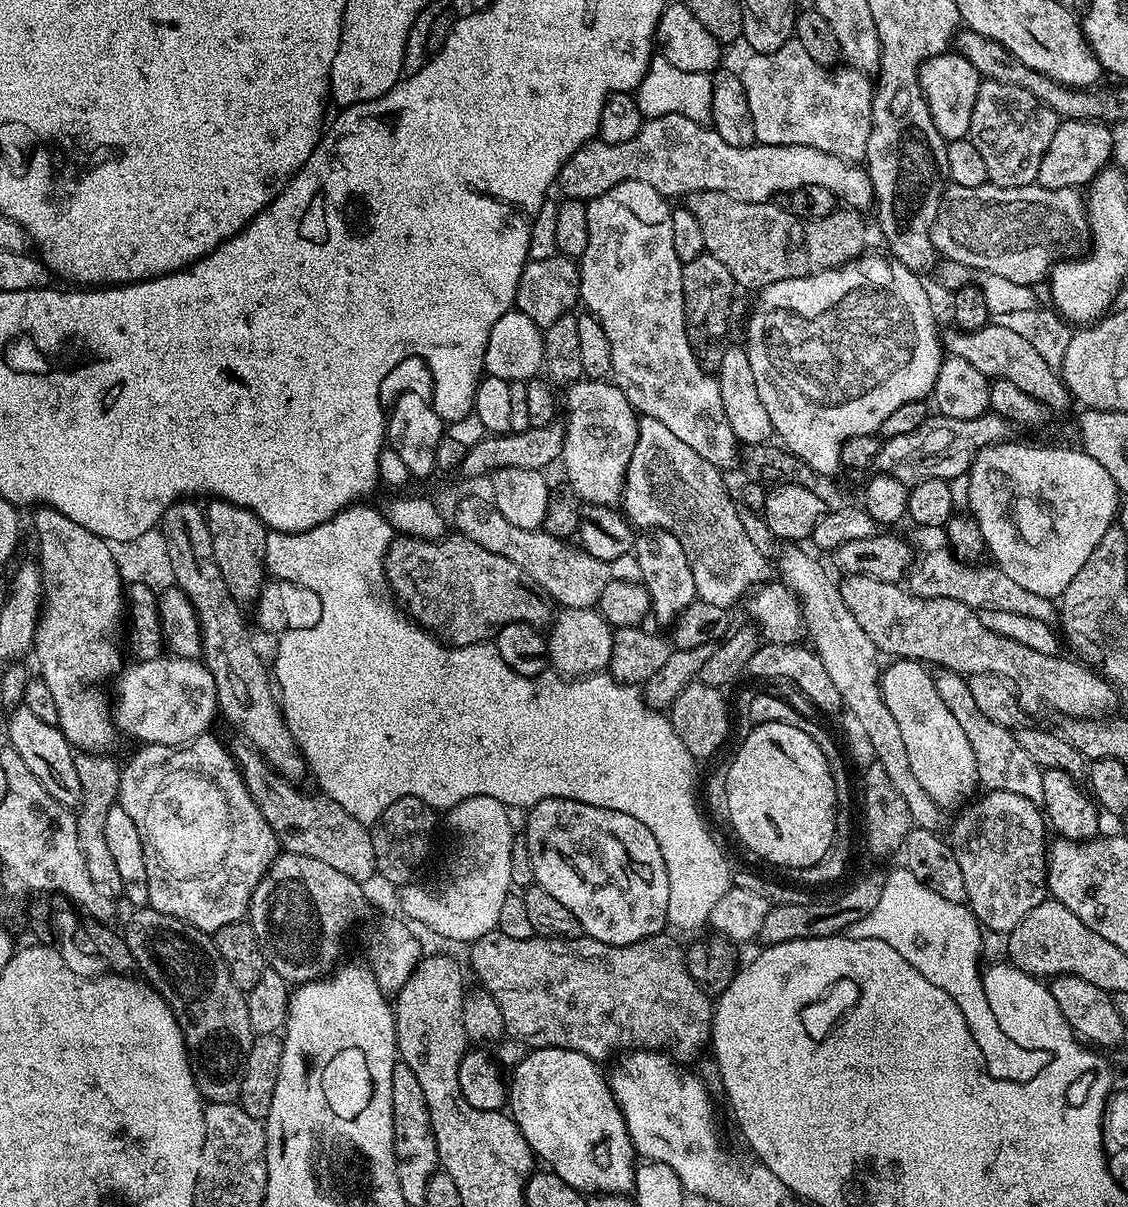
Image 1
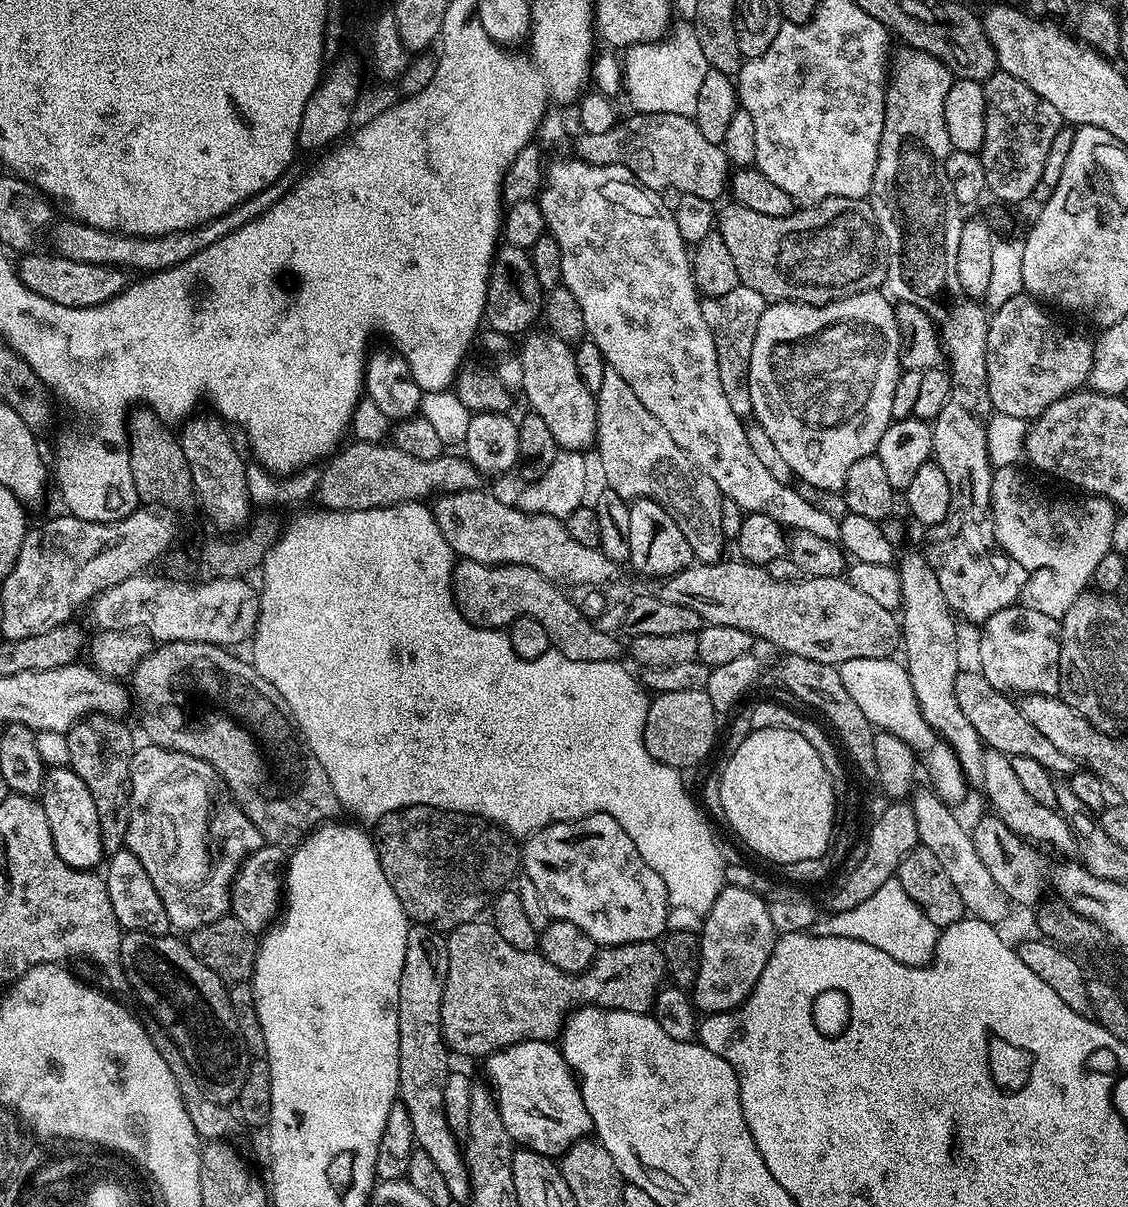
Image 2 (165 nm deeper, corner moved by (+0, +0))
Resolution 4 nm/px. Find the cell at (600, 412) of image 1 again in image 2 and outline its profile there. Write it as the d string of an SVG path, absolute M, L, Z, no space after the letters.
M550 331L535 332L525 335L524 345L518 349L522 362L522 395L528 399L527 407L545 419L561 449L587 450L597 443L596 398L578 374L573 345L562 342L562 338Z

